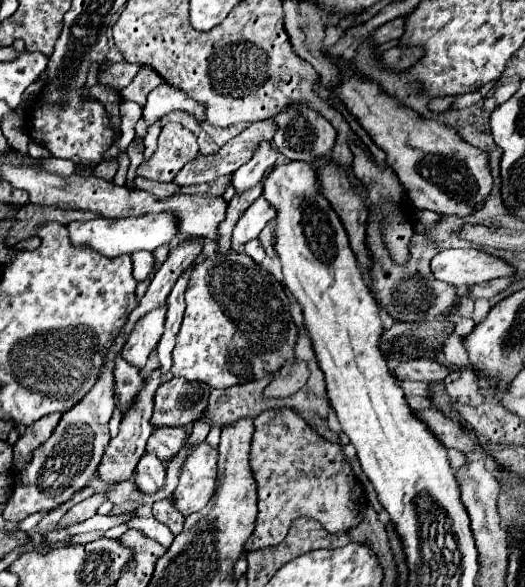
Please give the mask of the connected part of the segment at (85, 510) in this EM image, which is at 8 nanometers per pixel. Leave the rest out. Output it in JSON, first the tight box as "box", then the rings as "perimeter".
{"box":[60,493,108,527],"perimeter":[[[94,493],[90,495],[88,499],[80,501],[78,505],[74,505],[60,521],[60,527],[66,527],[66,525],[72,525],[72,523],[78,523],[78,521],[86,521],[90,519],[92,515],[96,515],[98,507],[108,499],[108,493]]]}

